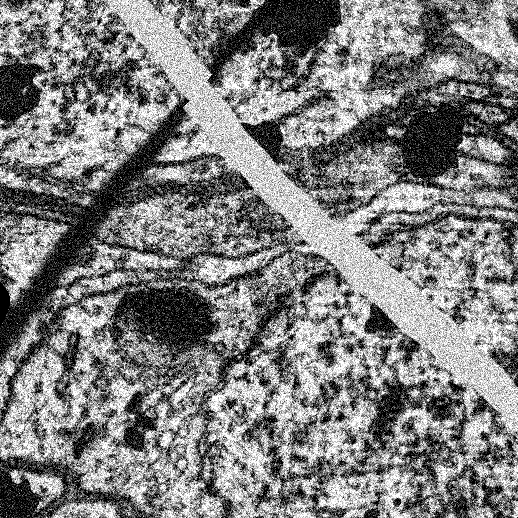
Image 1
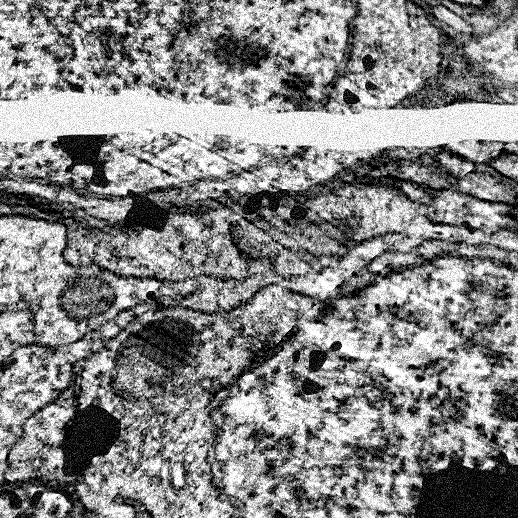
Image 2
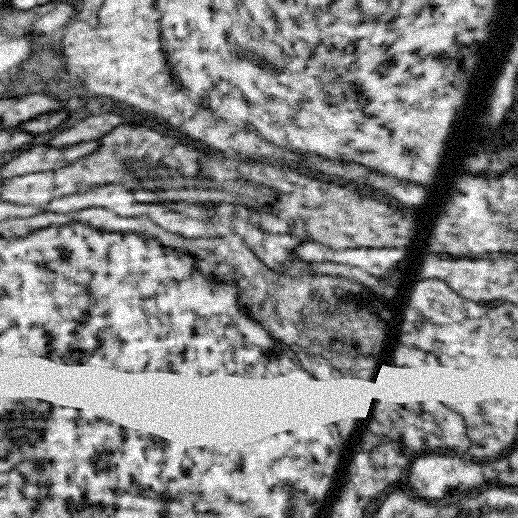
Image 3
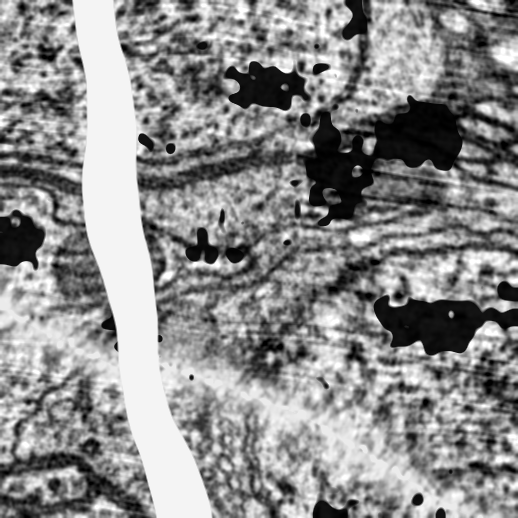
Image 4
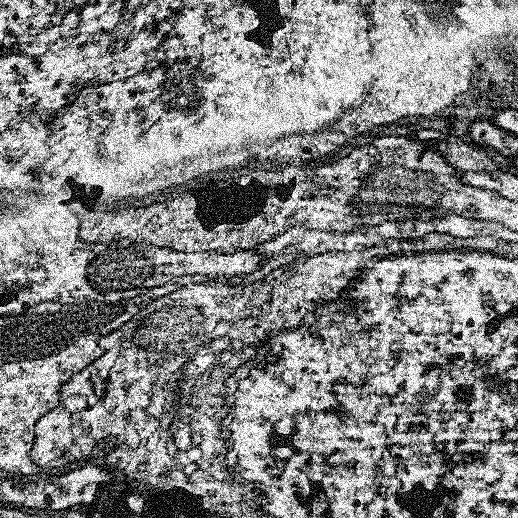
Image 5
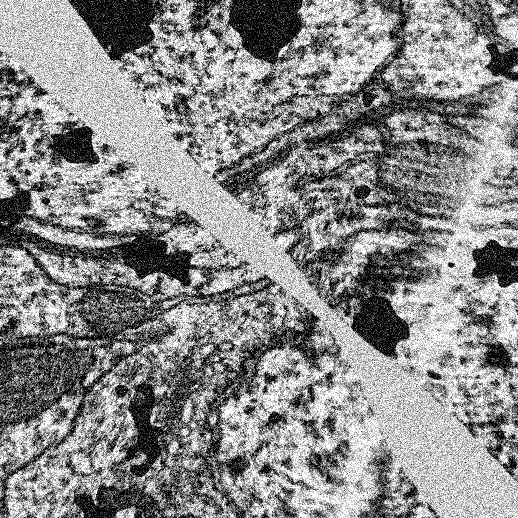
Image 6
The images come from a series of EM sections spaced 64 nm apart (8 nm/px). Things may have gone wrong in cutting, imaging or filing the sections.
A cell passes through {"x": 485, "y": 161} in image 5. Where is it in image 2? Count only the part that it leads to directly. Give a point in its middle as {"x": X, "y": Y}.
{"x": 403, "y": 170}

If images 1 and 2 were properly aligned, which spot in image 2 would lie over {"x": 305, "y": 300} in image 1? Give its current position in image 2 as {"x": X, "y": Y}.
{"x": 314, "y": 325}

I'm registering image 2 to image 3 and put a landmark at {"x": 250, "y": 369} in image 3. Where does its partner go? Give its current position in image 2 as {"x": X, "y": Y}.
{"x": 291, "y": 399}

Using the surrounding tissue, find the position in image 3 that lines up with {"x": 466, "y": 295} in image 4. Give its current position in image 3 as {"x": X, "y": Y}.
{"x": 83, "y": 271}

